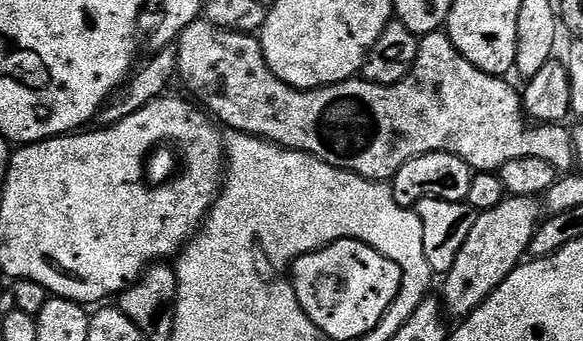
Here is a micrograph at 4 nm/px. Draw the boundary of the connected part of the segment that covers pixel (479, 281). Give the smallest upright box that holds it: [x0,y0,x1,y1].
[442,195,542,321]

